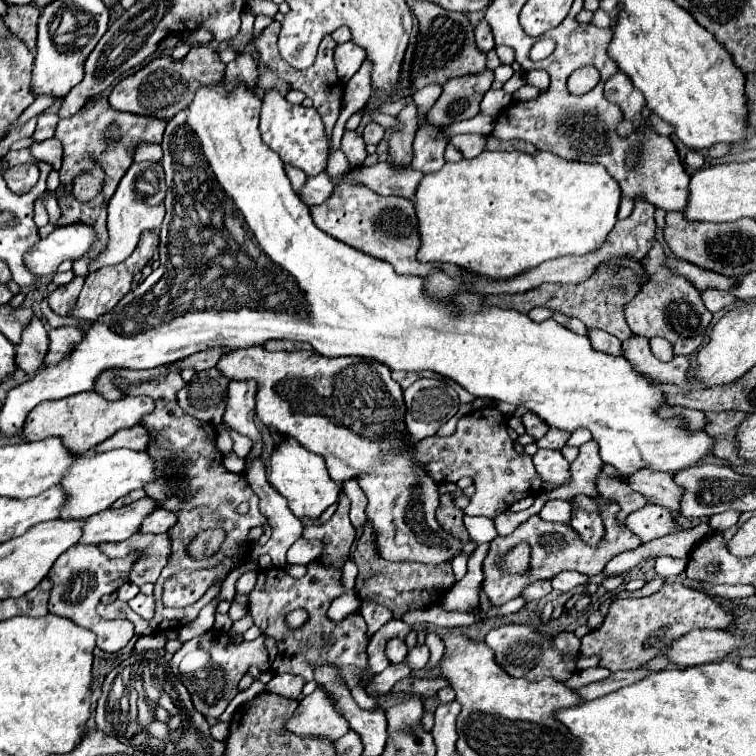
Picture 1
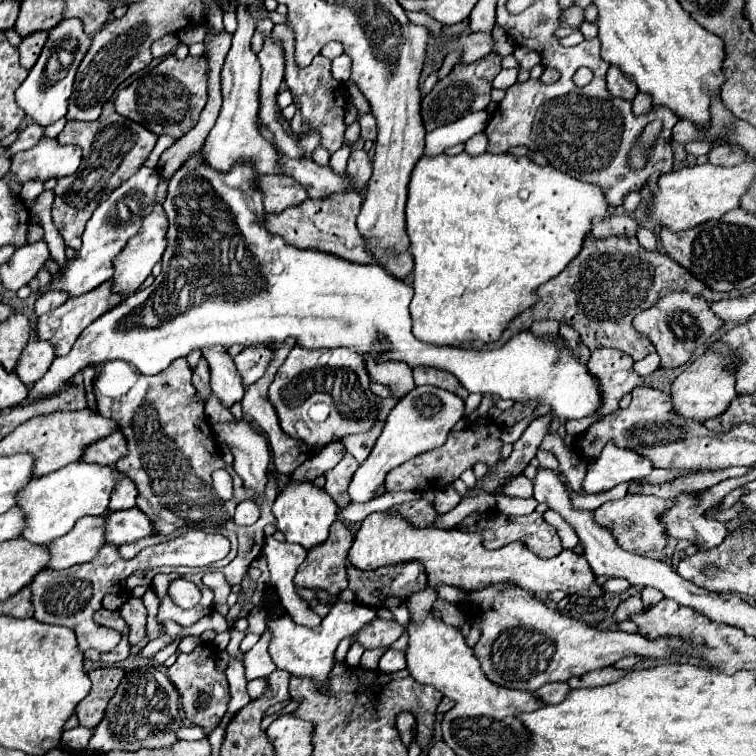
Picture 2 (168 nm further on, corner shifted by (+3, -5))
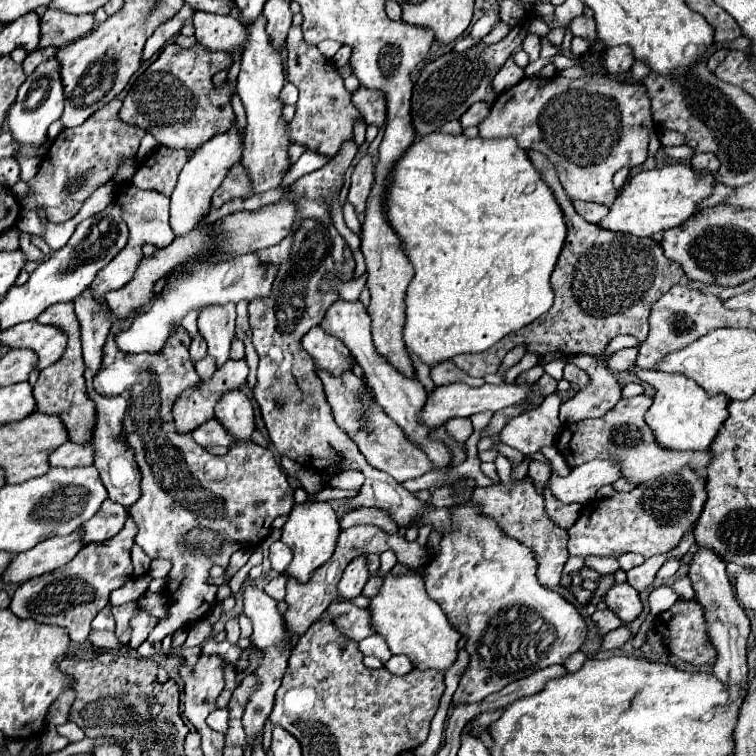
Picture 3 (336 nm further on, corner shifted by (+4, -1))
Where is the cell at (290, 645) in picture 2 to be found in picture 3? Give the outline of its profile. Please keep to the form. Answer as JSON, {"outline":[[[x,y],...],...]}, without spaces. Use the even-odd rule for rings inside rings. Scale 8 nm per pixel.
{"outline":[[[245,584],[243,614],[253,622],[253,646],[267,648],[273,644],[281,644],[287,636],[283,616],[277,610],[277,602],[253,584]]]}

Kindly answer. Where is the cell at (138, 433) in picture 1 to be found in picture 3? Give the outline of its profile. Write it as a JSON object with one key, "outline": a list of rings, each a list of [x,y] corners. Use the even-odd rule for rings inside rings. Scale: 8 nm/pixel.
{"outline":[[[61,444],[55,452],[51,452],[49,464],[55,468],[75,468],[75,466],[91,466],[93,464],[93,446],[91,444]]]}

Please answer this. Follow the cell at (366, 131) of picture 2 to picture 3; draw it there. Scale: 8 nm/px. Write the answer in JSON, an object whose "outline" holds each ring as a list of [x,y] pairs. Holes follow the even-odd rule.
{"outline":[[[359,86],[353,92],[353,104],[359,108],[359,112],[363,114],[363,118],[365,118],[367,124],[377,124],[377,126],[385,124],[387,102],[385,102],[383,92]]]}

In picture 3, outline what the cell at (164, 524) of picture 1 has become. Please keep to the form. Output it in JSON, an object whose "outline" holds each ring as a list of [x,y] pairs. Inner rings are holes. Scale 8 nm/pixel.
{"outline":[[[105,500],[105,504],[87,520],[83,526],[79,526],[79,534],[83,536],[85,544],[91,542],[105,542],[113,538],[125,524],[127,520],[127,508],[121,504],[115,504],[113,500]]]}

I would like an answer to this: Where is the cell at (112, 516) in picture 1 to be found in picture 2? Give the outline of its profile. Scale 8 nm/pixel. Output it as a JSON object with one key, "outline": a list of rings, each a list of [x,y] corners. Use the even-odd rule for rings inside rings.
{"outline":[[[84,516],[78,520],[66,536],[50,542],[50,562],[48,568],[70,568],[94,560],[94,556],[104,546],[104,524],[106,516]]]}

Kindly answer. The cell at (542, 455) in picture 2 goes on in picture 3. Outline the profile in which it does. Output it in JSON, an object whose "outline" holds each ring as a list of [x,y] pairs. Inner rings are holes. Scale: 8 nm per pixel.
{"outline":[[[531,462],[531,466],[529,466],[529,478],[533,480],[535,486],[543,488],[549,482],[549,476],[551,476],[551,468],[545,462]]]}

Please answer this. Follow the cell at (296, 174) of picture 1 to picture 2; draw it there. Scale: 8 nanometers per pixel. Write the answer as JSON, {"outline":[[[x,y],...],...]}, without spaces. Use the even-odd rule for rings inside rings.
{"outline":[[[238,6],[238,30],[232,34],[232,48],[224,60],[222,68],[222,110],[216,126],[210,130],[204,144],[204,158],[216,170],[228,170],[236,160],[254,160],[260,174],[280,174],[278,154],[272,144],[258,132],[258,88],[260,88],[260,62],[250,48],[250,38],[254,34],[252,14]]]}

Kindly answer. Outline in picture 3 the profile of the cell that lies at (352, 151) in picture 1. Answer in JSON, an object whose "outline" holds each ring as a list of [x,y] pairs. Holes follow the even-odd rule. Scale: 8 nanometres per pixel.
{"outline":[[[367,154],[365,158],[361,158],[357,162],[357,166],[351,174],[351,188],[349,188],[349,196],[347,196],[347,200],[353,204],[359,218],[367,210],[367,196],[369,196],[373,182],[375,182],[373,176],[375,176],[375,160]]]}

